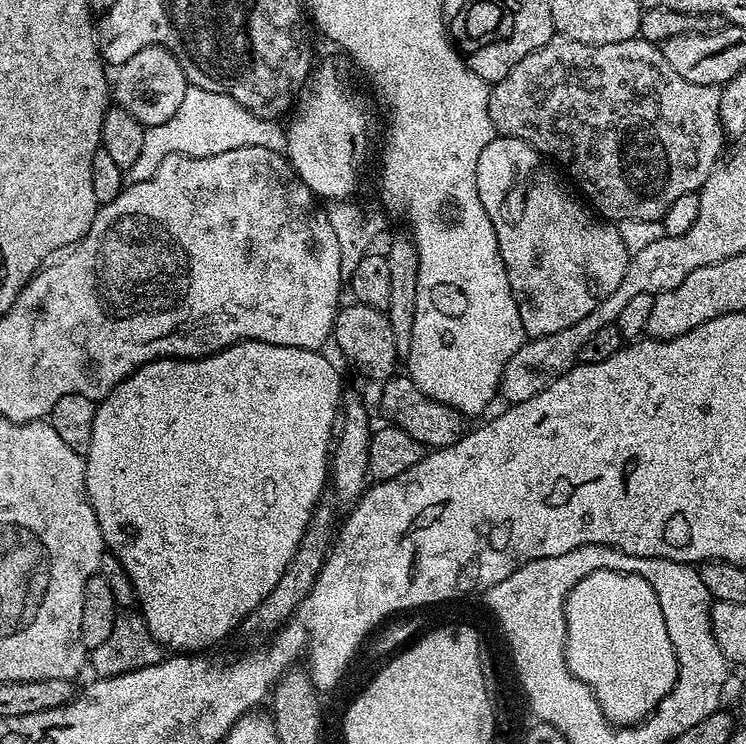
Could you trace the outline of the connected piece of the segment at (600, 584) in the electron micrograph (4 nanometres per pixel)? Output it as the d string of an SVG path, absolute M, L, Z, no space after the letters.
M598 570L586 574L570 591L564 603L566 618L566 642L564 657L570 674L582 681L594 694L604 717L617 726L635 726L649 716L670 694L678 674L676 647L666 634L666 618L662 606L658 606L658 594L642 578L633 572Z

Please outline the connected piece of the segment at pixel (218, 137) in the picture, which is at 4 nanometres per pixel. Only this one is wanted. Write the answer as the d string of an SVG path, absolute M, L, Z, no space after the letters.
M189 86L173 116L153 128L145 127L142 151L138 154L134 166L126 170L127 183L137 184L149 180L158 170L162 158L170 154L213 156L246 146L262 146L266 150L283 153L288 147L288 138L285 129L278 125L276 120L263 120L261 116L249 112L226 94Z

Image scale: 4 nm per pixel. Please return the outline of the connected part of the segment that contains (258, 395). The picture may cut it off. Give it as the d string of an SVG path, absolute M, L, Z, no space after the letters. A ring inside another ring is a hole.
M241 340L212 356L194 360L152 360L137 372L131 372L116 389L97 403L94 434L90 434L90 450L84 462L88 501L96 512L105 549L122 562L136 591L138 611L152 637L165 649L176 654L200 654L208 650L204 648L226 639L235 628L237 631L243 625L248 615L268 597L270 590L278 586L282 570L286 570L290 558L294 558L294 550L298 550L298 542L302 542L302 534L308 529L312 512L321 503L323 496L320 495L324 488L326 492L326 481L330 476L330 445L342 408L340 376L335 366L320 355L324 354L311 348Z

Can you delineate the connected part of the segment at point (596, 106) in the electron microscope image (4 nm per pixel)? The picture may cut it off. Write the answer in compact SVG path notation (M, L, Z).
M554 34L550 42L546 42L546 46L526 54L526 58L522 58L522 62L518 62L518 66L514 66L510 74L506 74L506 78L491 85L488 109L490 122L499 135L518 138L545 158L553 156L576 179L577 186L592 199L591 207L609 222L622 218L663 221L666 210L673 202L687 192L699 193L700 187L711 178L721 159L720 147L723 146L724 140L726 141L726 133L720 125L720 88L714 84L686 82L686 78L682 78L682 74L677 74L670 67L670 62L666 62L663 51L653 41L643 38L609 44L587 44L569 36Z

